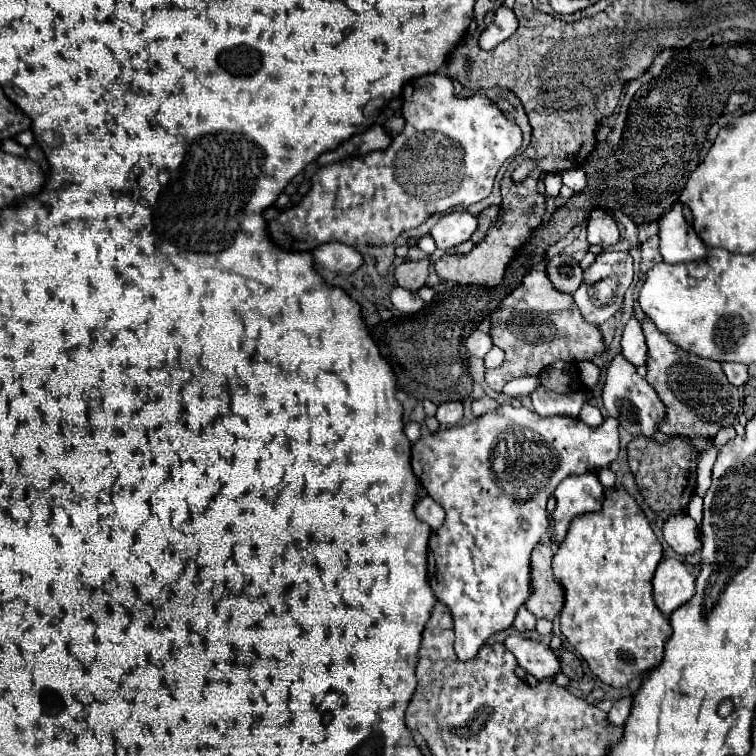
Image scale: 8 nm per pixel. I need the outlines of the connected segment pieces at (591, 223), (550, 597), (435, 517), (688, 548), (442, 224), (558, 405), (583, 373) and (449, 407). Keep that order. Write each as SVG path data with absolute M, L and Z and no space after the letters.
M595 208L589 212L589 220L587 220L587 240L595 246L613 246L619 242L619 228L615 218L603 210L603 208Z
M537 544L531 552L531 596L525 608L537 616L553 620L563 608L563 590L551 574L553 550L549 544Z
M425 496L421 502L417 502L417 506L415 506L415 516L417 516L421 522L429 524L433 530L437 530L437 528L443 524L443 520L445 520L443 508L441 508L439 504L435 504L435 500L431 500L429 496Z
M687 512L675 514L663 524L663 538L679 556L687 556L701 550L699 528Z
M455 210L447 216L441 216L439 222L431 228L431 236L443 252L451 252L453 246L471 238L477 228L477 218L467 210Z
M543 386L533 390L529 396L533 402L533 410L539 416L557 416L559 414L559 416L575 416L577 418L583 402L587 400L587 394L583 390L571 392L571 394L557 394L557 392L545 390Z
M577 362L575 366L579 368L579 378L581 378L583 386L591 388L591 386L595 386L595 384L599 382L599 374L601 374L601 370L599 370L593 362Z
M445 402L437 408L435 418L439 420L441 426L457 426L459 420L463 418L463 406L459 402Z

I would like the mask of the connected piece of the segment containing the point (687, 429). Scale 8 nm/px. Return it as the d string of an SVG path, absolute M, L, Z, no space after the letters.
M645 316L643 334L647 342L647 382L655 388L663 404L667 406L667 416L663 424L659 424L659 430L667 436L701 436L701 438L713 438L719 428L729 426L735 422L737 412L741 408L739 394L733 384L727 382L723 376L721 364L715 360L699 358L691 352L685 352L683 348L675 346L663 332L655 328L655 324Z

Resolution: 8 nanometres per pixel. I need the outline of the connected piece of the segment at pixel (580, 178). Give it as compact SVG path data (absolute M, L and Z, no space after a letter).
M583 168L563 170L563 172L561 172L561 180L563 180L563 184L565 184L567 188L571 188L571 190L573 190L573 192L577 192L577 194L579 194L579 192L585 188L585 184L587 184Z

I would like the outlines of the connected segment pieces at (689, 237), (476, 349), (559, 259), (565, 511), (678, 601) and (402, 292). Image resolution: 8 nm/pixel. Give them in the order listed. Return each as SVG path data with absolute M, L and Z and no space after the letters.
M675 202L673 208L659 218L659 252L669 264L701 260L707 254L707 246L685 220L681 202Z
M477 330L465 342L465 348L467 348L469 356L477 356L477 358L483 358L489 352L491 346L493 346L491 336L483 334L483 332L477 332Z
M559 254L547 262L547 276L553 282L555 290L573 294L583 282L583 268L573 256Z
M593 472L587 476L569 476L555 490L555 500L557 508L553 512L555 520L553 540L561 542L573 518L601 510L605 502L605 488Z
M663 558L653 576L653 596L657 608L669 616L695 594L695 578L677 558Z
M395 286L395 288L391 290L391 302L393 302L393 306L395 306L399 312L403 312L403 314L415 314L415 312L419 312L419 310L423 308L423 304L425 304L415 292L409 292L409 290L399 288L399 286Z

